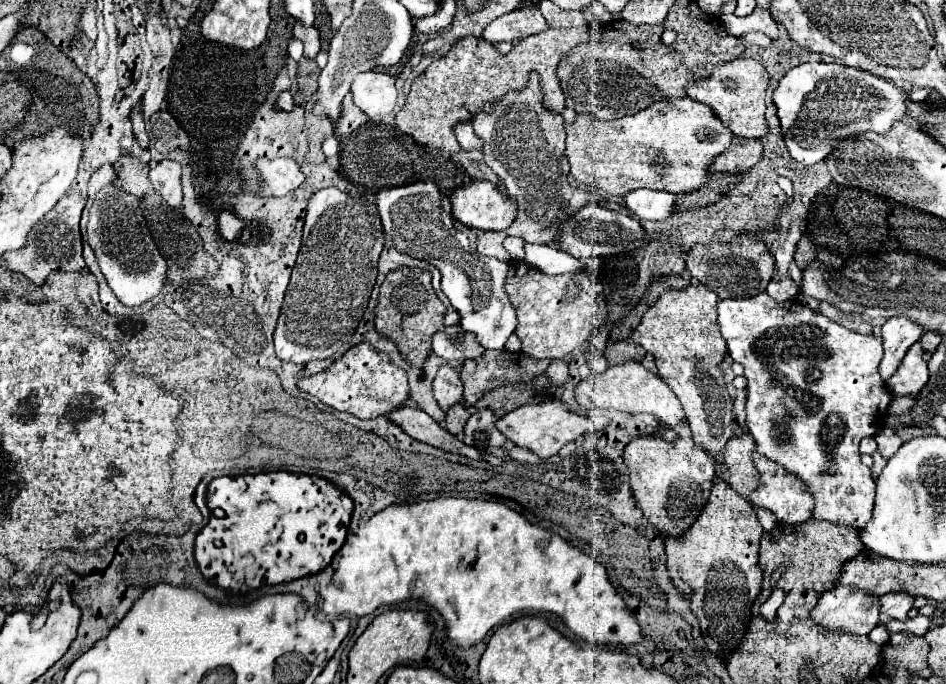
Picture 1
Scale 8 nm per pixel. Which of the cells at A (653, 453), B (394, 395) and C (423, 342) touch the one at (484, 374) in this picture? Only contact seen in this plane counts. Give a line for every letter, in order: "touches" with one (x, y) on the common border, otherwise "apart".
A: apart
B: apart
C: apart

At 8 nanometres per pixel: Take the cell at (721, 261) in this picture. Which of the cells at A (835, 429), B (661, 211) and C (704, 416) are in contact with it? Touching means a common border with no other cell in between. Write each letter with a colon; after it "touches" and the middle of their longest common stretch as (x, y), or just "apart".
A: touches (742, 297)
B: apart
C: touches (710, 289)

